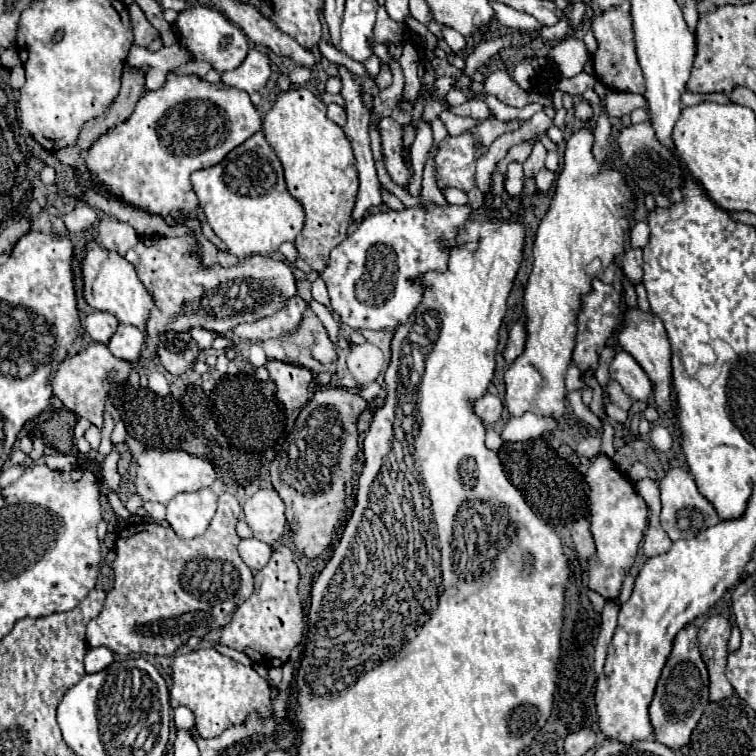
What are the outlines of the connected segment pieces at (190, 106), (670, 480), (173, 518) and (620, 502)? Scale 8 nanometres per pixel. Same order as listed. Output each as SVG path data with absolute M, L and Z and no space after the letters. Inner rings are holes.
M169 73L161 89L145 91L131 117L99 135L91 147L81 153L81 157L85 159L93 187L111 191L117 199L131 207L165 217L173 211L193 211L199 201L191 187L189 175L193 171L217 165L231 149L247 141L259 129L261 115L245 91L227 87L223 83L203 81L197 75Z
M671 467L667 475L661 479L661 527L671 537L671 541L691 539L697 533L717 523L719 523L719 517L713 505L699 493L693 477L681 467Z
M211 487L193 493L179 493L167 503L167 521L179 537L203 535L217 509L217 495Z
M597 455L587 471L587 483L591 487L591 533L597 545L597 555L589 559L589 589L601 593L603 597L615 599L621 591L625 573L635 561L639 541L647 527L647 505L635 491L633 483L625 479L607 455Z

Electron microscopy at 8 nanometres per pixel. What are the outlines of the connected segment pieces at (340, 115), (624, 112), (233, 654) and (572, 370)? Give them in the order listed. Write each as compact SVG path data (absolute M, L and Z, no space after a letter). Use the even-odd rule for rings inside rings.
M327 105L327 117L329 117L331 121L335 121L339 127L343 127L345 121L347 121L345 109L343 109L341 105Z
M607 91L605 95L605 107L609 117L619 117L625 119L633 109L647 109L645 97L643 95L633 95L633 93L615 93L615 91Z
M215 642L214 645L215 649L220 652L221 654L231 657L232 659L246 665L246 666L252 666L253 661L247 657L244 653L241 653L235 649L229 648L227 646L223 646L219 642Z
M575 363L569 365L569 371L567 371L567 389L573 391L573 389L581 389L583 387L583 379L581 379L581 371Z

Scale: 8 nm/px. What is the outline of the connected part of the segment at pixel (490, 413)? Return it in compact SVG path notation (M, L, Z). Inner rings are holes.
M489 391L483 397L475 399L471 403L471 407L473 407L473 413L477 417L481 417L485 423L495 423L501 417L501 411L503 411L501 399L495 393L489 393Z

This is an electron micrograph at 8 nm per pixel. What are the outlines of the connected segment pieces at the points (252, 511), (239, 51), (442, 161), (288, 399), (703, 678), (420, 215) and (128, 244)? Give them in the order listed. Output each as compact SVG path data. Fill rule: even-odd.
M259 489L255 495L251 495L247 499L243 509L245 509L245 521L253 529L255 539L269 543L269 545L273 545L275 541L281 539L281 535L285 531L285 503L275 489Z
M195 5L191 9L185 9L185 11L179 13L175 27L179 31L181 45L185 45L195 55L195 59L209 61L219 73L233 71L247 57L247 51L249 51L247 35L243 33L243 29L239 25L231 23L217 9L211 9L211 7L205 7L205 5Z
M465 131L459 137L447 135L435 151L435 179L437 187L471 191L475 187L475 147L477 139L471 131Z
M267 361L271 379L277 383L277 399L287 409L301 409L309 401L313 373L307 367L295 367L281 361Z
M689 625L675 637L673 651L663 667L657 691L649 705L649 719L653 725L655 741L667 745L669 749L681 749L683 745L687 745L707 703L709 703L709 677L699 653L697 627Z
M415 205L403 211L383 211L367 215L357 225L357 229L331 251L331 261L321 273L321 279L325 281L331 297L331 309L341 315L341 323L353 329L397 329L399 325L407 323L407 319L423 299L425 287L419 283L419 279L427 271L447 271L449 249L457 247L457 235L465 229L471 213L473 211L469 205Z
M113 217L101 219L99 225L97 225L97 231L99 231L101 245L107 251L115 251L119 255L125 255L139 241L139 237L137 237L137 233L135 233L135 229L131 225L121 223L121 221L113 219Z

